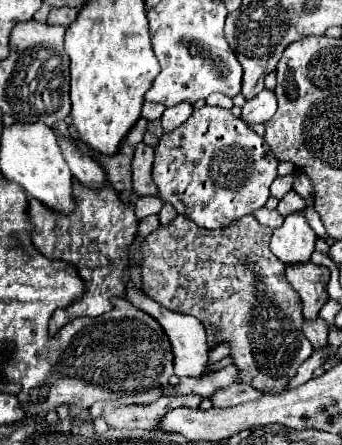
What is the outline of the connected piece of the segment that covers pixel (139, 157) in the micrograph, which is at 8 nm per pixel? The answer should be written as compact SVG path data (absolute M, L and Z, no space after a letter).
M137 144L133 162L131 162L131 178L133 190L137 196L155 196L155 184L151 184L151 164L153 164L153 148L147 144Z

